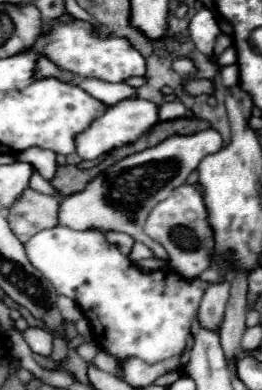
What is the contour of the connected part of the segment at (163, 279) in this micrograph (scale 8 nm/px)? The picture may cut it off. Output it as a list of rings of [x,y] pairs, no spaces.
[[[57,225],[35,233],[25,243],[25,251],[31,265],[41,271],[47,281],[51,281],[55,291],[73,299],[81,307],[101,349],[113,355],[119,363],[131,355],[141,357],[145,363],[159,363],[185,351],[195,313],[199,311],[199,301],[209,283],[201,281],[199,277],[189,281],[167,269],[147,273],[137,269],[135,265],[127,265],[127,257],[119,253],[119,249],[115,249],[115,245],[111,245],[101,231],[73,231]]]

